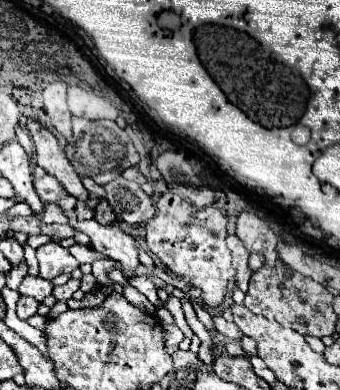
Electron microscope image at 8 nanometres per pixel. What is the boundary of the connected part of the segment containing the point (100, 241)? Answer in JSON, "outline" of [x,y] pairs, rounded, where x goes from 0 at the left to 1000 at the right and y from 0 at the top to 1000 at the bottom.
{"outline":[[[218,538],[194,544],[206,559],[206,579],[224,590],[241,590],[265,605],[271,615],[271,636],[306,656],[324,656],[335,667],[353,672],[365,708],[388,713],[400,708],[400,687],[412,682],[406,667],[406,615],[388,610],[382,600],[359,595],[341,574],[329,579],[300,579],[282,564],[247,564],[229,569]]]}

